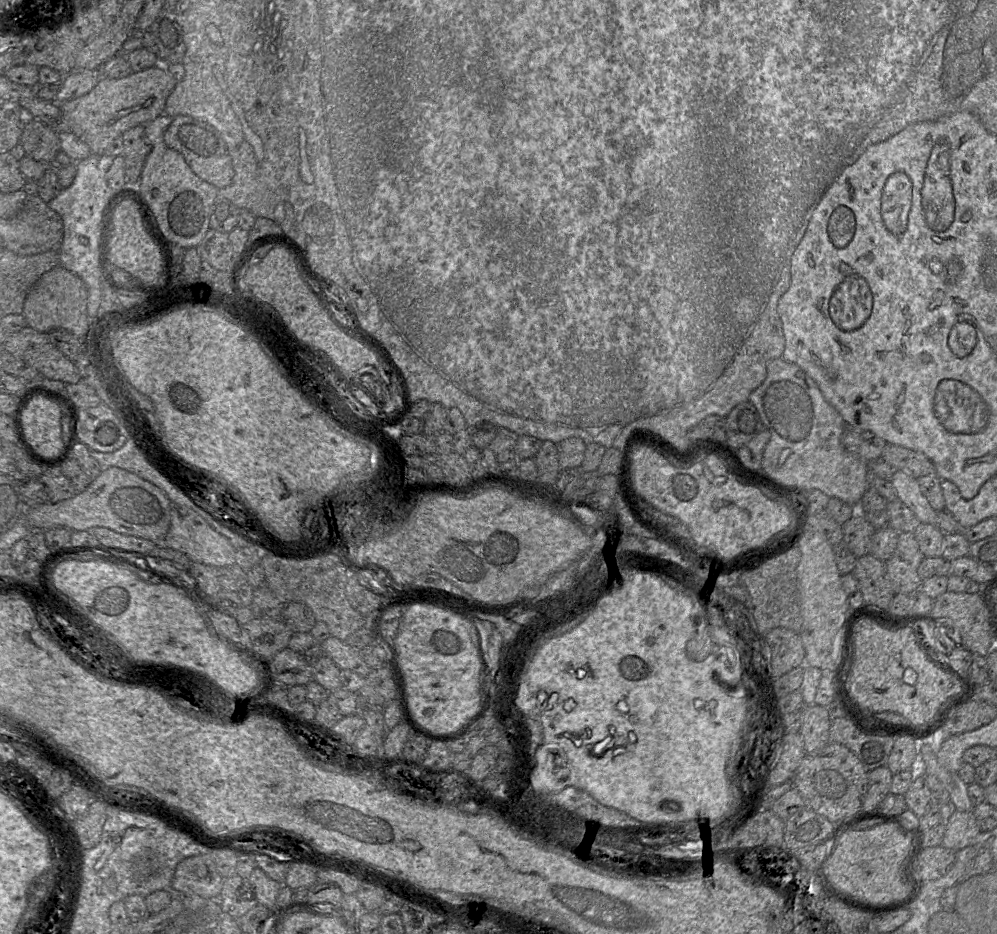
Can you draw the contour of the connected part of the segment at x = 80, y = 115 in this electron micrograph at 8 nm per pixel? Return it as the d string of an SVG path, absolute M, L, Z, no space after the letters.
M160 63L123 78L101 76L90 92L60 104L59 131L73 133L89 146L91 154L105 155L112 140L128 129L145 125L164 114L166 99L176 84L174 77Z

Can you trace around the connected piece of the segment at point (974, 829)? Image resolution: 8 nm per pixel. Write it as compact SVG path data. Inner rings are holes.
M955 810L947 821L941 823L945 823L941 845L952 851L966 847L981 831L972 811Z

